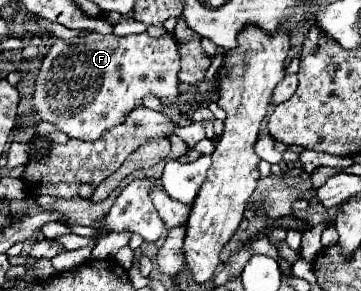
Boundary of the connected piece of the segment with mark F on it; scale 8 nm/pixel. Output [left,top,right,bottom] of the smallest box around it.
[33,33,179,141]

